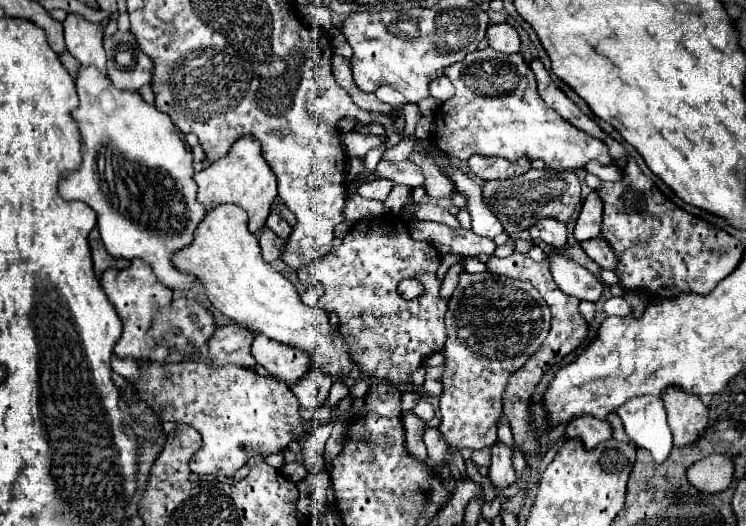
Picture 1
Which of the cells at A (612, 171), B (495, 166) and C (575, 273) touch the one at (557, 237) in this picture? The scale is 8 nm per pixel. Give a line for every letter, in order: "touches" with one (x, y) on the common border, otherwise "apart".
A: apart
B: apart
C: touches (558, 253)

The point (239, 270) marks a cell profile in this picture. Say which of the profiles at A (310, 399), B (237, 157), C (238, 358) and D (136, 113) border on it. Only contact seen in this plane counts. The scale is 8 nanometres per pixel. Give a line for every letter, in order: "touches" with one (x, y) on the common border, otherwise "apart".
A: touches (323, 371)
B: touches (238, 206)
C: touches (244, 326)
D: touches (186, 247)

